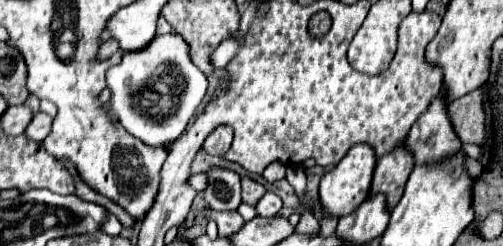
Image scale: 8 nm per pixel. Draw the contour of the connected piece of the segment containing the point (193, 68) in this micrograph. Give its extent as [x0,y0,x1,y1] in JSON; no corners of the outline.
[105,33,207,145]

